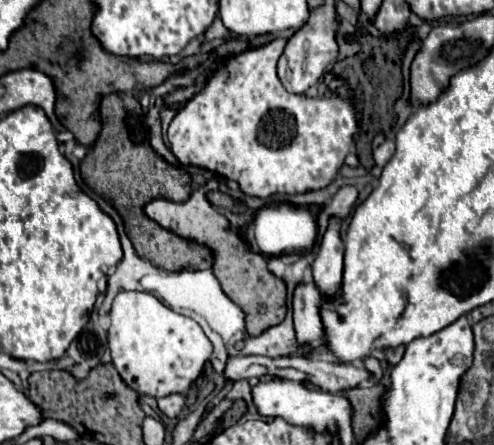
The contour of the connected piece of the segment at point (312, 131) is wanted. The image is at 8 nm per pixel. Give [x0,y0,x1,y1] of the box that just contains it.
[168,38,360,198]

